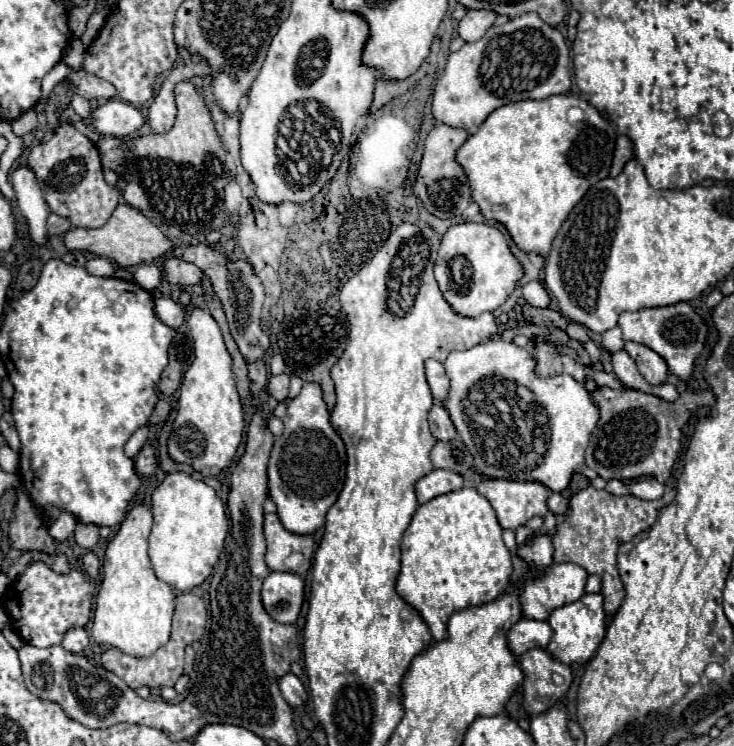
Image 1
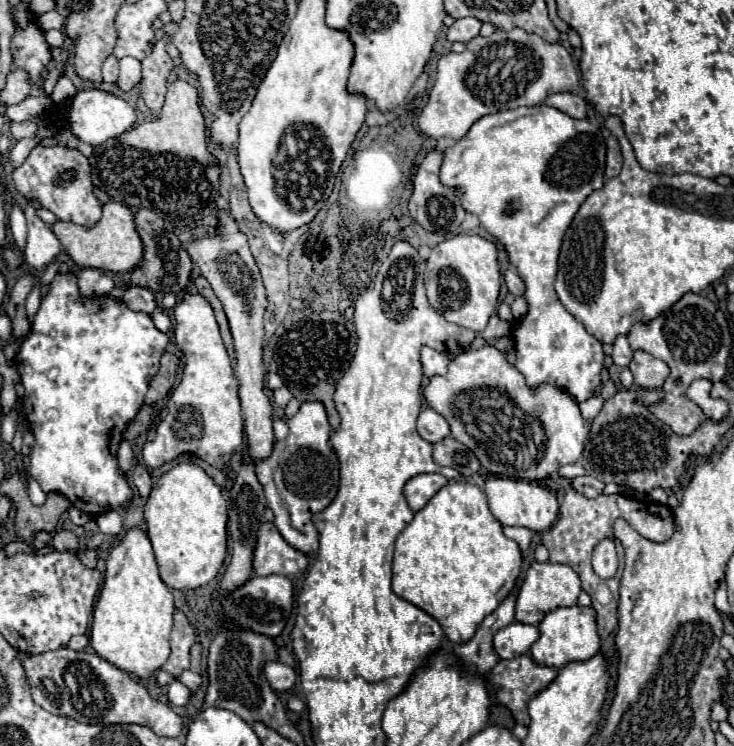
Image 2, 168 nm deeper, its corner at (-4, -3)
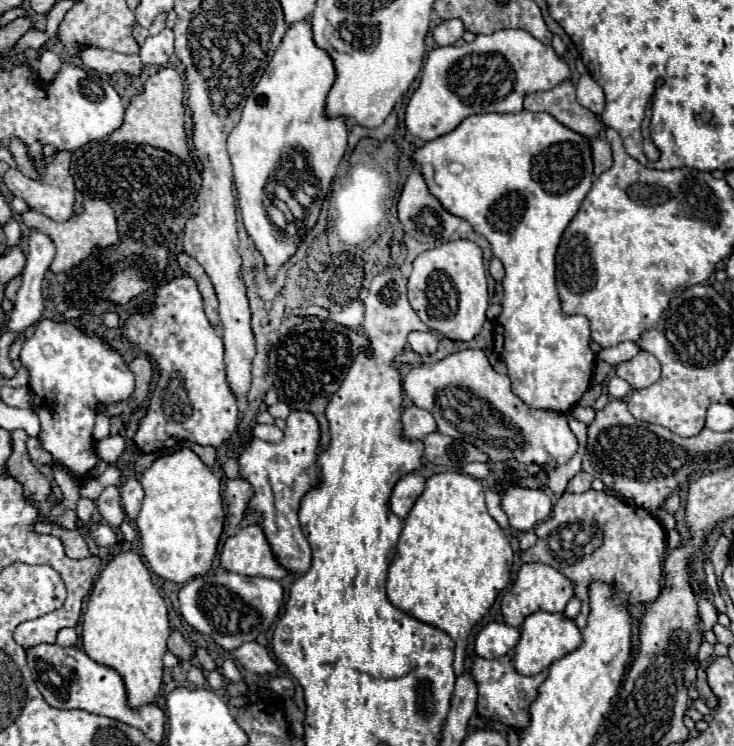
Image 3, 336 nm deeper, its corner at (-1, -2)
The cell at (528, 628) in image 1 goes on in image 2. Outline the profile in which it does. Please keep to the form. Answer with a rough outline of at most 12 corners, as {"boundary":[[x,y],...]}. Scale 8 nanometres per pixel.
{"boundary":[[513,622],[495,634],[499,658],[529,652],[537,626]]}

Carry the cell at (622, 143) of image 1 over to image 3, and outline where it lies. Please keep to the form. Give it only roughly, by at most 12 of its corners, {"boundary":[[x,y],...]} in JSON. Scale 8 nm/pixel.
{"boundary":[[606,139],[592,141],[594,175],[612,167]]}

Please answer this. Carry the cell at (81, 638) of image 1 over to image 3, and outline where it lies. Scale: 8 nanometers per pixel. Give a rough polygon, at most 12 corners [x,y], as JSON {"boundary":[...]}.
{"boundary":[[74,629],[58,631],[56,643],[62,647],[72,647],[76,643]]}

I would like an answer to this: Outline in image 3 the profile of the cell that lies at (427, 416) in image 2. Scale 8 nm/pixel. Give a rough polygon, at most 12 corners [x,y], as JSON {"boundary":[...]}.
{"boundary":[[416,405],[404,407],[406,439],[424,441],[436,431],[432,415]]}

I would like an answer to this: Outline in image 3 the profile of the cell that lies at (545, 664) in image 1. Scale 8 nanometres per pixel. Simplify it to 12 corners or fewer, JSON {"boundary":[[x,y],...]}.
{"boundary":[[474,655],[478,715],[526,729],[548,673]]}

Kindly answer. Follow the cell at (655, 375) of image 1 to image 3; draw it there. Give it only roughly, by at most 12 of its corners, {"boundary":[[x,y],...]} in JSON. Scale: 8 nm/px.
{"boundary":[[648,351],[620,363],[616,375],[632,389],[658,381],[660,363]]}

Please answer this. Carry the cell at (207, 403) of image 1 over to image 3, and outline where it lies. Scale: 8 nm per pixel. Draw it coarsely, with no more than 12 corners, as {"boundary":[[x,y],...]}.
{"boundary":[[182,275],[128,315],[160,371],[134,435],[220,447],[238,427],[222,337]]}

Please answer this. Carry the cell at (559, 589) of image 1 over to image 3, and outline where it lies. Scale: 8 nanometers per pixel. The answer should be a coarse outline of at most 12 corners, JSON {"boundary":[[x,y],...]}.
{"boundary":[[524,563],[502,597],[506,625],[536,611],[562,613],[572,583],[544,563]]}

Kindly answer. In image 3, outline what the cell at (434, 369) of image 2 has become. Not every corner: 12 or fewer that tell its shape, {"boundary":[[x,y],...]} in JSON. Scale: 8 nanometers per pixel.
{"boundary":[[410,331],[408,343],[420,355],[434,353],[438,337]]}

